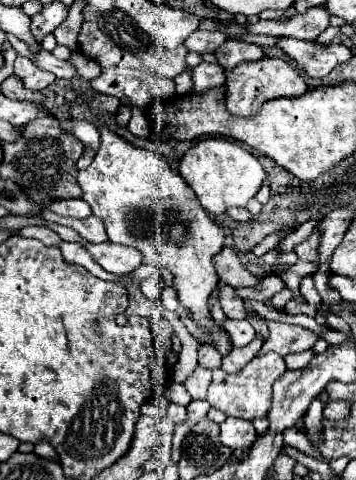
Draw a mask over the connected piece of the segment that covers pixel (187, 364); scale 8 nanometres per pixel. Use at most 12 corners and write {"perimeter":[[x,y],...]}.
{"perimeter":[[160,312],[182,340],[174,366],[174,382],[184,382],[198,366],[198,340],[186,330],[176,312]]}

